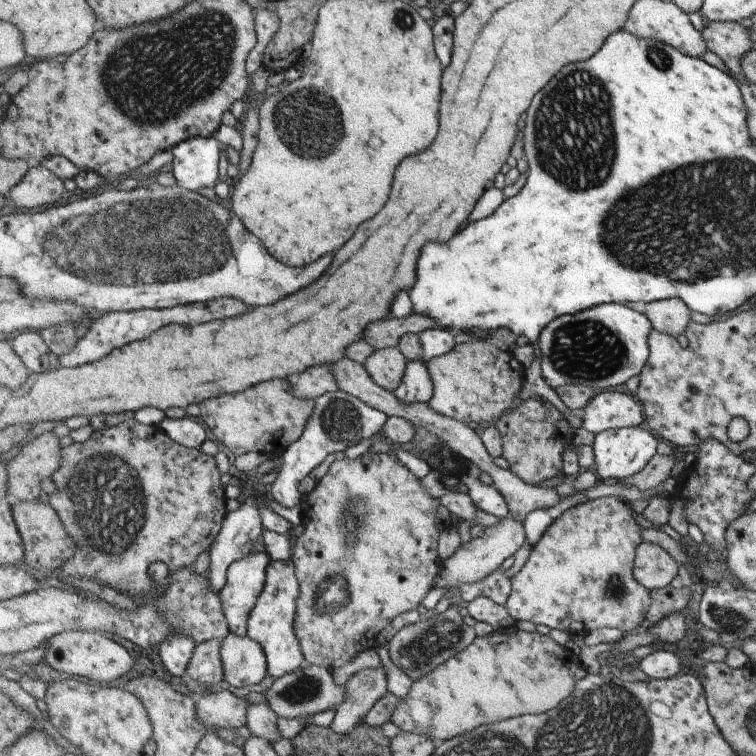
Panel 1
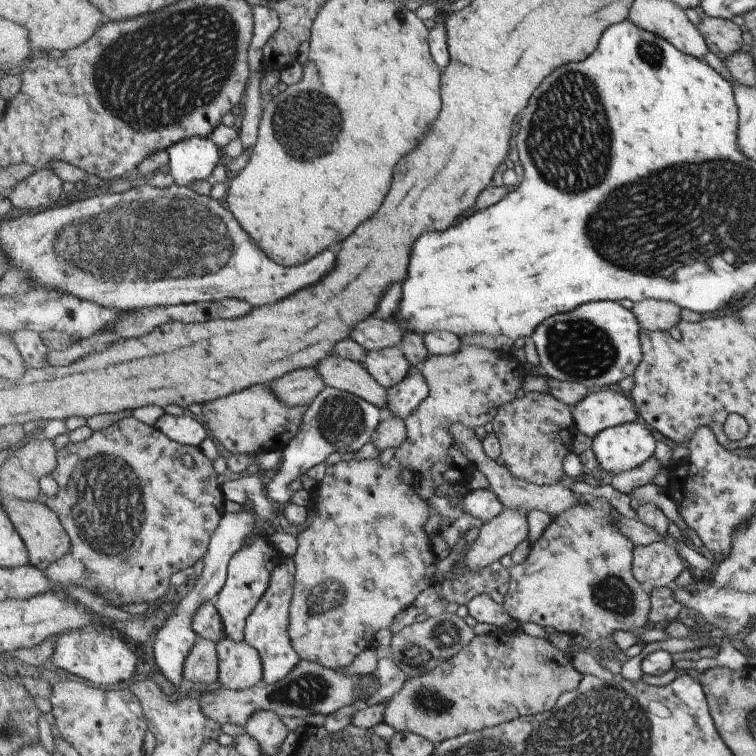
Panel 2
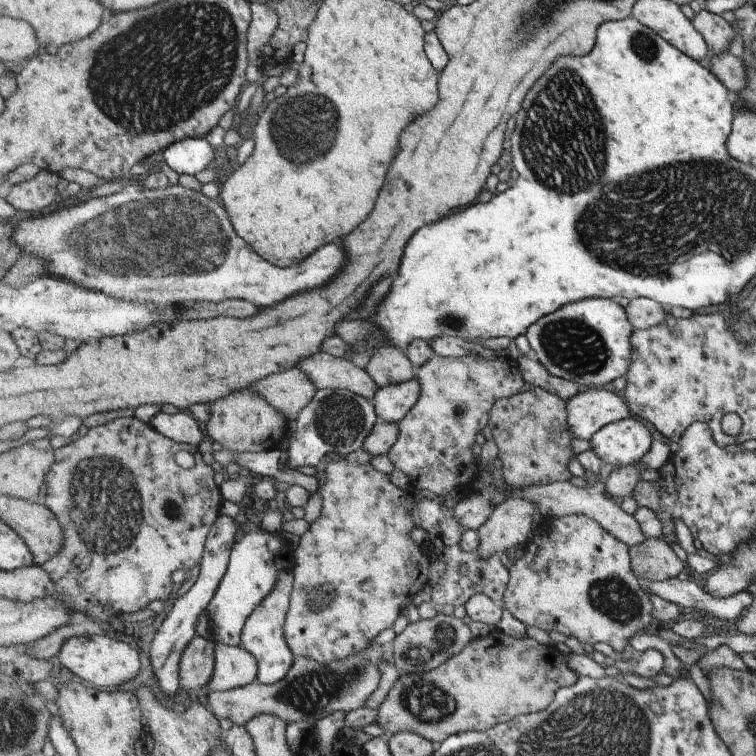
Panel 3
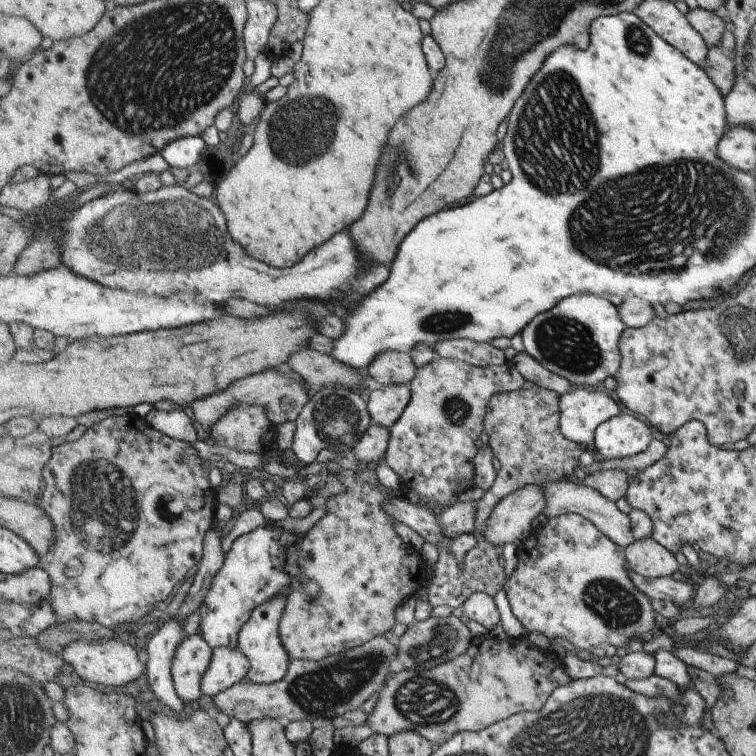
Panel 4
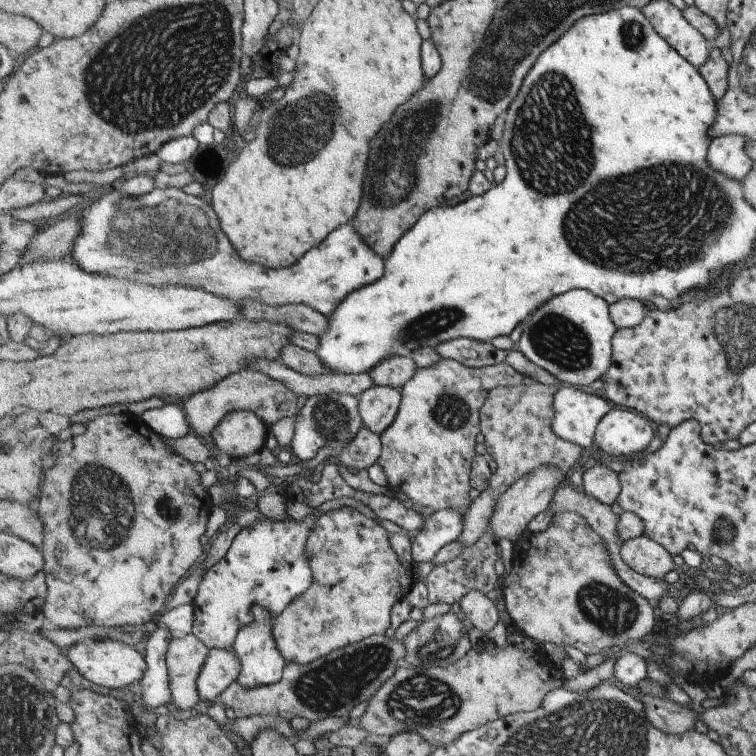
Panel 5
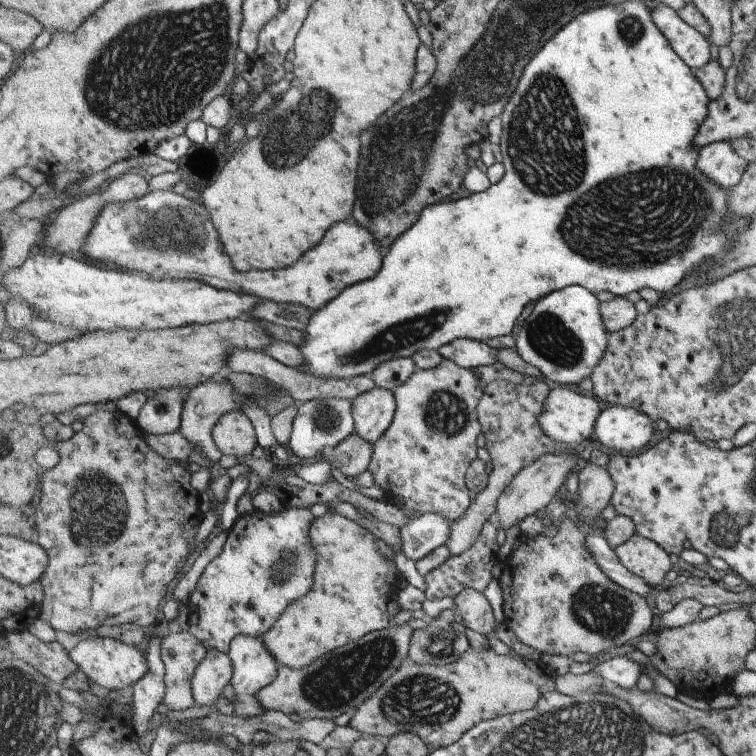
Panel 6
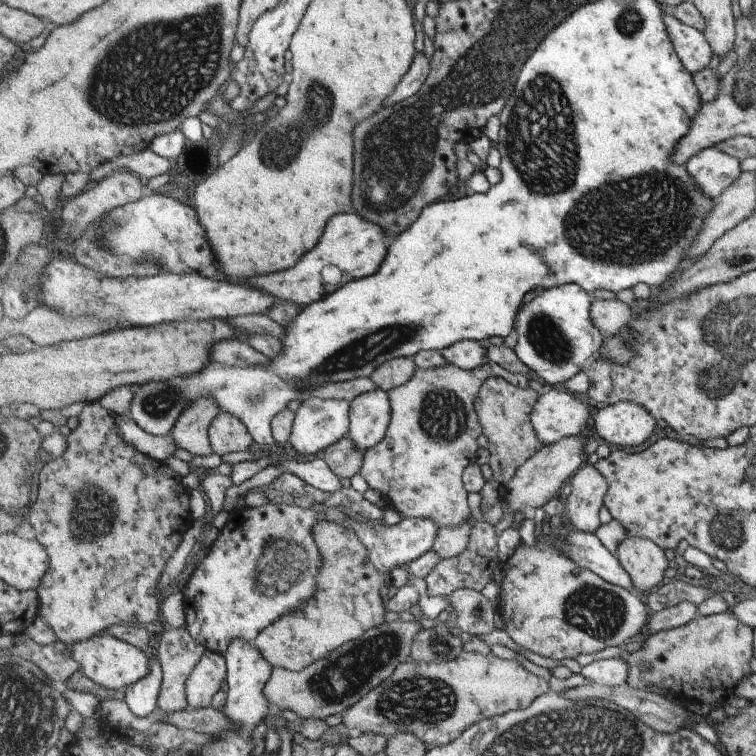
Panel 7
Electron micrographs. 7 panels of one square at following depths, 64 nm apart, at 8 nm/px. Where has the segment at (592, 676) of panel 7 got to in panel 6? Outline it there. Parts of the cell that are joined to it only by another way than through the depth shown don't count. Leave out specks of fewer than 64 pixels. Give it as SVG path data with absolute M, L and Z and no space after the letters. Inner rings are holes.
M626 655L599 664L594 667L594 671L602 676L604 683L613 682L627 689L635 687L639 676L644 673L641 665Z

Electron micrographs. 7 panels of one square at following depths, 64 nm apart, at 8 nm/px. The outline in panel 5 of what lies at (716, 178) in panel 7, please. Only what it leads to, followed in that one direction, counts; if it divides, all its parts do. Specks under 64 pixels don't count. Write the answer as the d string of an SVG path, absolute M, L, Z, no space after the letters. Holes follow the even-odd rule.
M739 134L714 138L708 149L708 161L711 167L719 170L727 178L735 178L735 180L745 178L753 164L753 160L743 150L745 142L747 138Z

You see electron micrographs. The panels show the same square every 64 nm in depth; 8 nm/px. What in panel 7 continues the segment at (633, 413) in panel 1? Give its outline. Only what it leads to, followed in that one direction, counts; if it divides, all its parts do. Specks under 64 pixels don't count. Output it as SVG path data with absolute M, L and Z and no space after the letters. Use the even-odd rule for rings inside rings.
M549 387L533 406L531 422L541 442L555 444L565 438L583 436L585 427L593 421L597 406L589 400L579 400L558 388Z

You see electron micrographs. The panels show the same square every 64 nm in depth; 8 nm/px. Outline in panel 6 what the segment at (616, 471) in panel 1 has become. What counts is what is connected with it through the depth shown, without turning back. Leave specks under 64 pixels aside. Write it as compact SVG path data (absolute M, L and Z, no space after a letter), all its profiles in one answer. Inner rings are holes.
M606 406L597 420L597 444L609 454L635 452L649 444L656 430L654 418L635 407Z

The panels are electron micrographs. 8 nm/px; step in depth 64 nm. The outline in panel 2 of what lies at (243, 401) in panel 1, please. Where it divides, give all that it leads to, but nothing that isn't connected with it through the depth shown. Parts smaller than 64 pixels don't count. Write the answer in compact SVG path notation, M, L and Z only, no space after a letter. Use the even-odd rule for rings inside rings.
M259 384L259 386L253 386L249 390L243 390L243 392L219 398L203 406L204 414L201 419L207 424L210 438L215 442L220 442L225 450L230 451L232 455L255 455L268 451L283 452L298 433L298 429L305 418L307 408L287 407L265 384Z

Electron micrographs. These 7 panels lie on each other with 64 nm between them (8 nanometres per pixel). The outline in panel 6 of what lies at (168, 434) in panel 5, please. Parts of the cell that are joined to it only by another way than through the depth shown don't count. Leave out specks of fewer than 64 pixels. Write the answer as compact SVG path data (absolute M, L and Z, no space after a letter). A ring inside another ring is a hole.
M161 388L141 408L138 424L146 433L154 435L165 436L179 432L184 406L183 388Z

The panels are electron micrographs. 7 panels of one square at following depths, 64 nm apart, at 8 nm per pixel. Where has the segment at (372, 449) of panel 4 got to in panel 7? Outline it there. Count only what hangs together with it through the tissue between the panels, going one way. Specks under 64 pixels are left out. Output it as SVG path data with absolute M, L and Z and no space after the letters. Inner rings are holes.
M348 436L324 450L324 459L331 470L345 482L355 474L360 474L365 464L366 451L357 448Z

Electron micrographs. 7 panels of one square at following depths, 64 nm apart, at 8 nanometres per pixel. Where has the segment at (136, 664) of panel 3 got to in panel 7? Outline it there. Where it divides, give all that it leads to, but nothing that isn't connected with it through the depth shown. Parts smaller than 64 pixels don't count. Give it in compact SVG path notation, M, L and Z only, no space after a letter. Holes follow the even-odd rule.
M95 635L89 640L75 643L71 649L73 658L81 664L84 674L105 688L117 690L134 685L151 672L151 661L142 648L133 643L123 642L114 636Z

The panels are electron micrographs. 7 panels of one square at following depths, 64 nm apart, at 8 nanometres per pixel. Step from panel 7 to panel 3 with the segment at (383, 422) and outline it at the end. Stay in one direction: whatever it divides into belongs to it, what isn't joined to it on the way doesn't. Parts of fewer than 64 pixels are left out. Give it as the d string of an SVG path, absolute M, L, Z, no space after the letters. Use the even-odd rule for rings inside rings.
M416 378L402 384L381 387L373 403L379 420L401 422L415 408L422 394L422 386Z

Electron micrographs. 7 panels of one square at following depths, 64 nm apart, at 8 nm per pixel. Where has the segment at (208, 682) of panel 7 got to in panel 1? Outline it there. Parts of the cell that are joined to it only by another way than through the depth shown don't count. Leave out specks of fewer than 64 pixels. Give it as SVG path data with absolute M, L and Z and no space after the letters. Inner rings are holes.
M229 633L223 641L221 656L225 678L235 688L257 686L268 674L267 652L255 639Z

